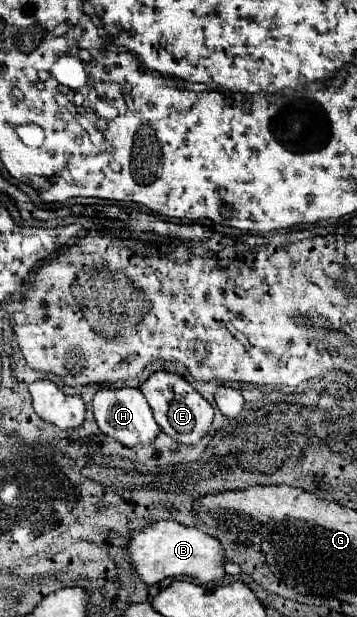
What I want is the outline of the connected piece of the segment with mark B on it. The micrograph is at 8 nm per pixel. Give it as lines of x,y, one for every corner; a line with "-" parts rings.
159,520
145,530
135,532
129,542
129,554
135,572
145,584
155,584
169,576
191,576
201,584
221,582
227,574
225,564
229,560
225,546
215,536
209,536
201,528
189,528
173,520

